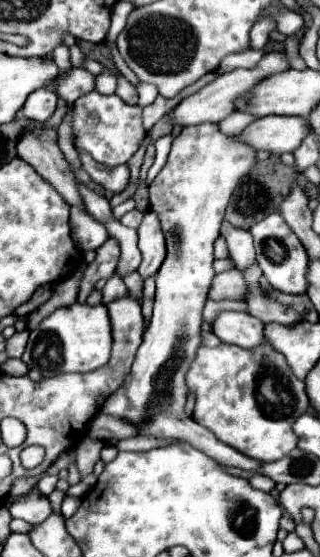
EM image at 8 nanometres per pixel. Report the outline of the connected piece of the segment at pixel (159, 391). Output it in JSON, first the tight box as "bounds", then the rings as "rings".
{"bounds":[102,123,260,471],"rings":[[[214,123],[192,125],[180,131],[170,149],[168,161],[150,183],[150,209],[158,215],[168,255],[156,275],[156,301],[150,327],[138,347],[130,377],[112,393],[102,411],[122,417],[140,429],[140,435],[174,437],[186,441],[226,467],[258,471],[260,461],[224,445],[206,427],[184,415],[186,383],[184,375],[200,345],[202,309],[214,279],[212,245],[220,235],[220,223],[228,199],[238,181],[256,165],[256,151],[218,131]]]}

